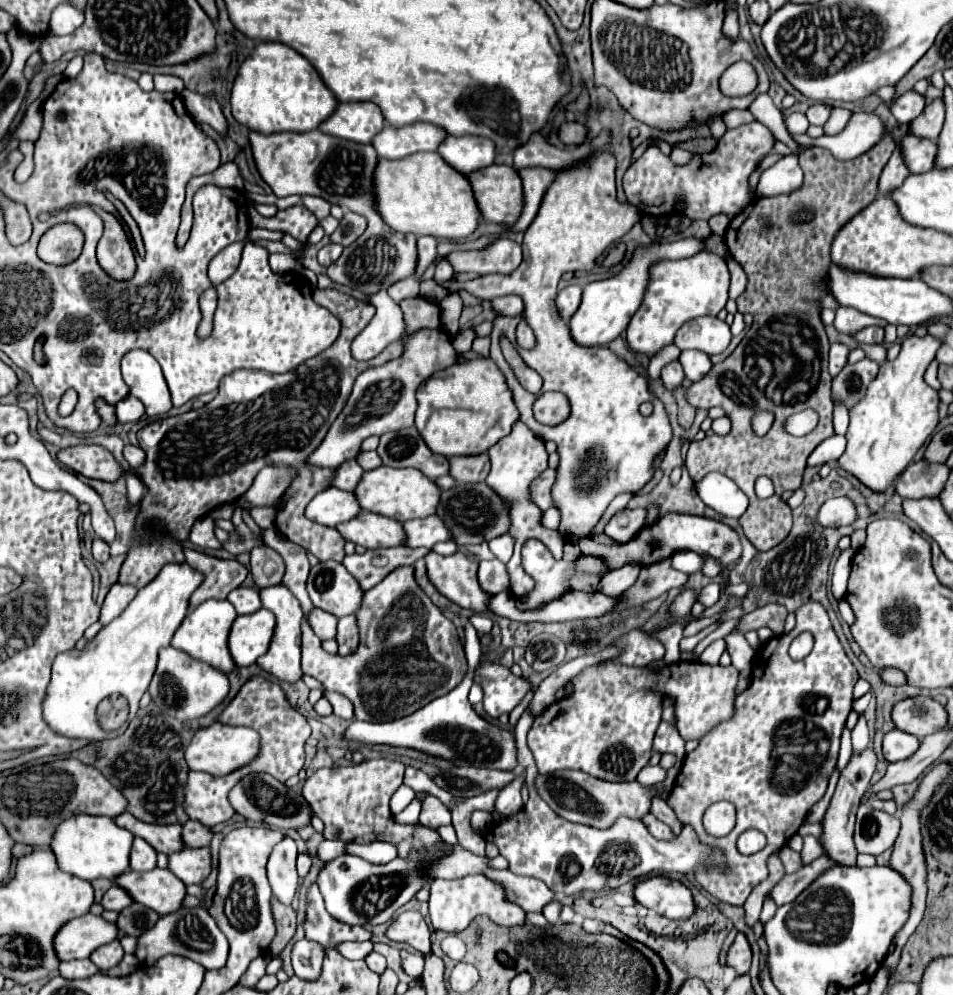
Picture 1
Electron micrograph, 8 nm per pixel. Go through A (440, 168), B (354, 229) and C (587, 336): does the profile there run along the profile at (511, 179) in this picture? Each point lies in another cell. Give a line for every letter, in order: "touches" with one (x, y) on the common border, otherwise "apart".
A: touches (474, 196)
B: apart
C: apart

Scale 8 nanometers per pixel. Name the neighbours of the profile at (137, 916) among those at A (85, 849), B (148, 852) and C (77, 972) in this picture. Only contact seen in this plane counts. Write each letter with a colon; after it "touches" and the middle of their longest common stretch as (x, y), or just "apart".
A: apart
B: apart
C: apart

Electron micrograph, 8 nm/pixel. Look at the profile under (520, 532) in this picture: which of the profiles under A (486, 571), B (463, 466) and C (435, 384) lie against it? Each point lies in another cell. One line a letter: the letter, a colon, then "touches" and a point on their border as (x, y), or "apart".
A: touches (508, 577)
B: touches (490, 466)
C: touches (504, 436)

